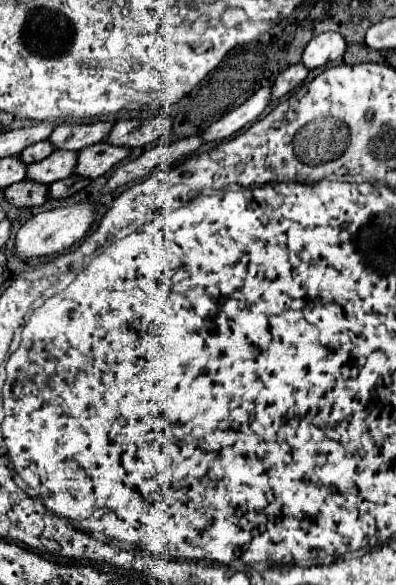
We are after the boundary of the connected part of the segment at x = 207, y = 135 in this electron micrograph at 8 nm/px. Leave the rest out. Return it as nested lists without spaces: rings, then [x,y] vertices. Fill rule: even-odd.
[[[270,87],[258,89],[246,103],[242,103],[234,111],[226,113],[220,121],[216,121],[210,127],[206,127],[200,133],[200,139],[206,141],[206,143],[212,143],[212,141],[222,141],[222,139],[232,137],[234,133],[238,133],[246,125],[254,123],[266,111],[268,99],[270,99]]]

